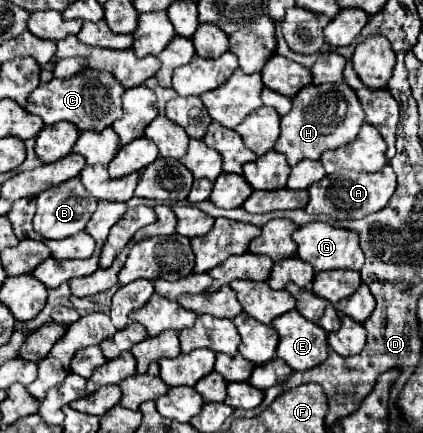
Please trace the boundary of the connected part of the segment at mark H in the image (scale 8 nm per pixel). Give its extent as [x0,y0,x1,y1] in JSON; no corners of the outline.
[275,83,365,167]

